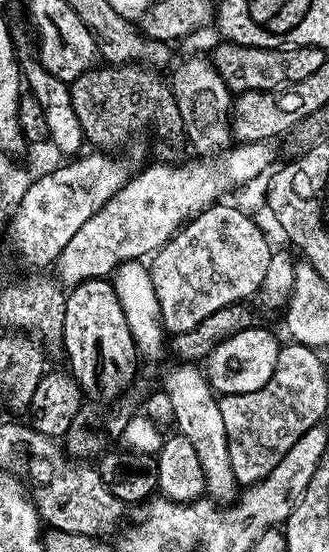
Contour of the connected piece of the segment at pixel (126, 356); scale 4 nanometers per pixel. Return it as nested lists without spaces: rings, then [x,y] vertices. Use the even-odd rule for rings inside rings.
[[[110,279],[86,280],[67,292],[61,348],[67,351],[70,374],[88,397],[99,395],[111,400],[134,382],[135,367],[141,363],[141,357]]]

